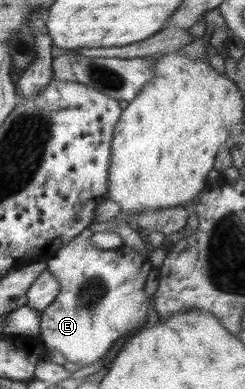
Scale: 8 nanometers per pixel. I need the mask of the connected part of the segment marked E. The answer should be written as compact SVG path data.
M82 230L80 234L66 242L62 247L55 249L55 254L46 259L47 269L60 283L58 295L52 303L40 314L40 327L37 339L47 348L47 352L56 349L62 353L67 361L76 363L80 367L90 367L100 361L112 343L126 333L133 333L136 327L144 325L148 307L152 307L151 297L146 297L144 287L148 273L153 266L149 257L134 251L131 247L122 244L114 249L104 250L96 244L90 243L89 232Z

